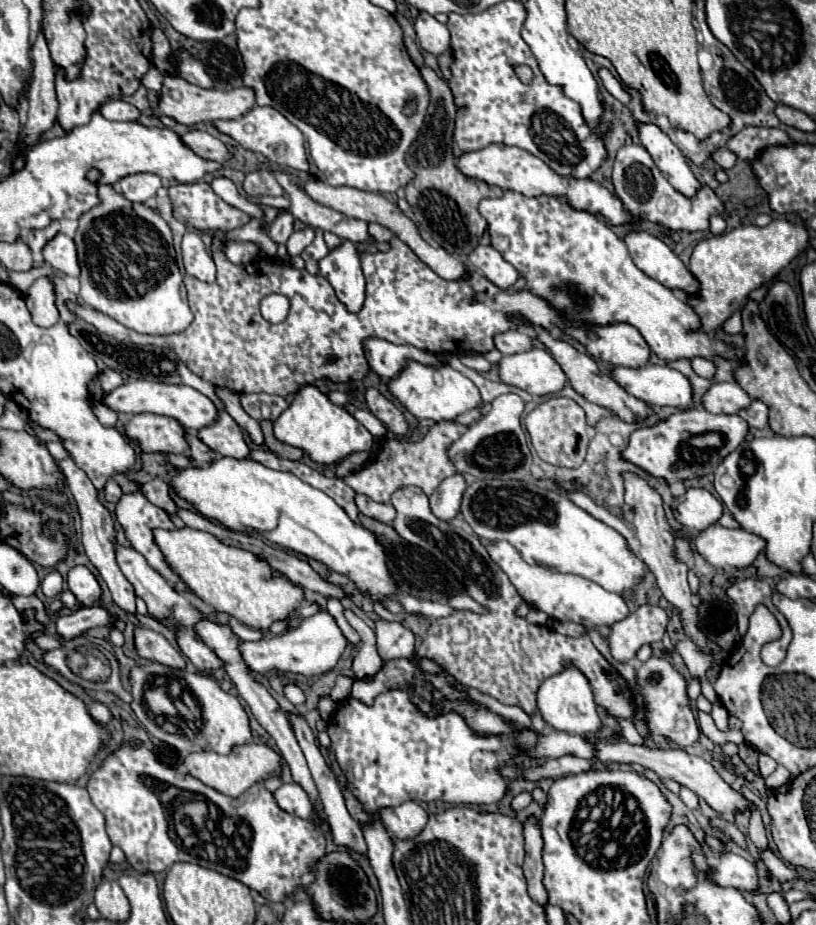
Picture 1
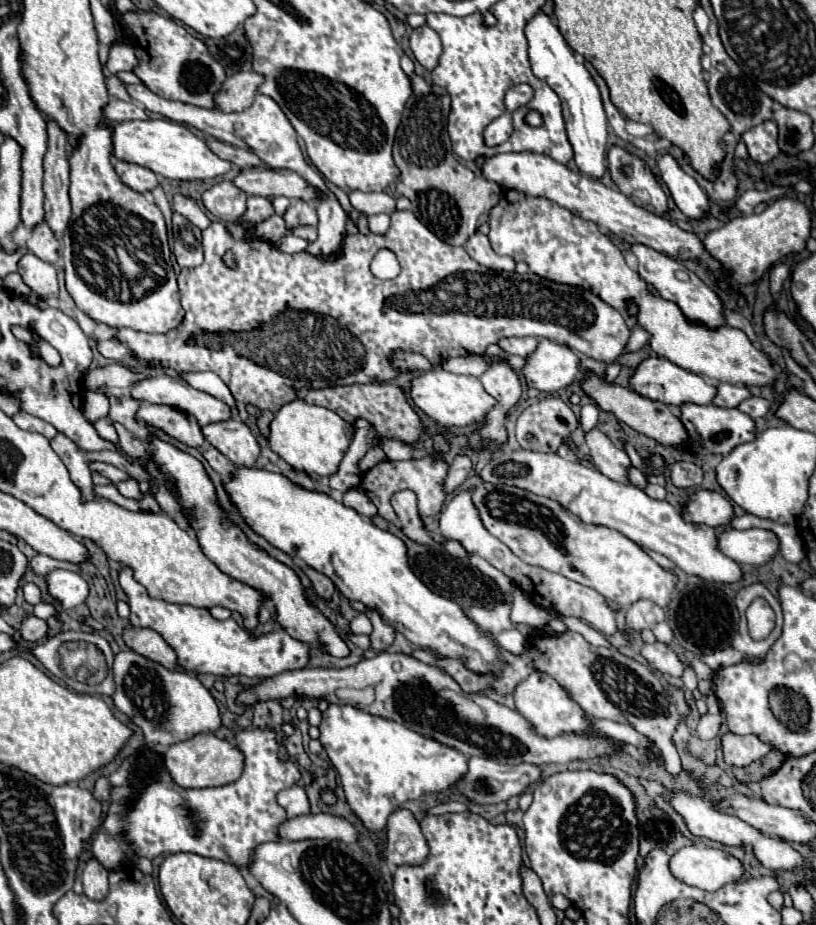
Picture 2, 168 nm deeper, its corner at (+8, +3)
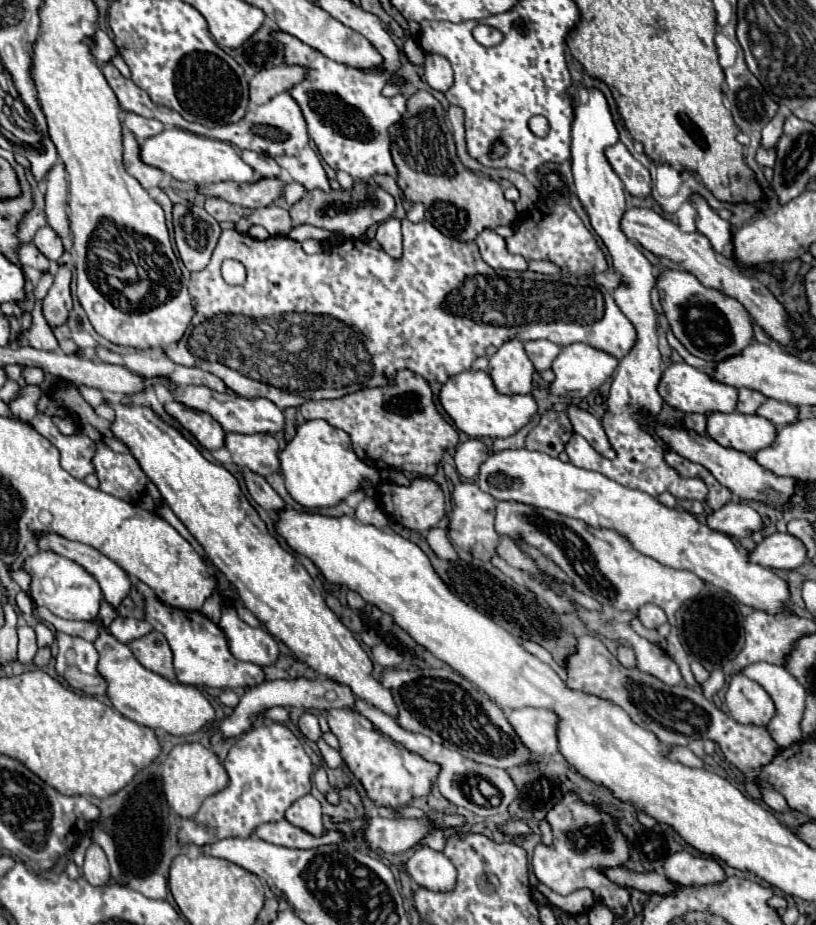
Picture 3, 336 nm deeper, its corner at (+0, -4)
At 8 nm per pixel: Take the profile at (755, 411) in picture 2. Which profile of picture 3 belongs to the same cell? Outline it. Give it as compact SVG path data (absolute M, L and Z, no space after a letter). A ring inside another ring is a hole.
M768 399L762 407L758 407L756 415L770 419L774 425L788 425L792 421L796 421L796 407L790 403L780 403L776 399Z

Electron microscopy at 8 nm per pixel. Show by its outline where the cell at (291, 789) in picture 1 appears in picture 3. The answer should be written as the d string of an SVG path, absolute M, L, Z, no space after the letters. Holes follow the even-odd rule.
M304 795L302 799L294 801L288 811L286 811L286 819L296 825L306 829L312 835L320 835L324 831L322 825L322 809L320 809L320 801L314 799L312 795Z

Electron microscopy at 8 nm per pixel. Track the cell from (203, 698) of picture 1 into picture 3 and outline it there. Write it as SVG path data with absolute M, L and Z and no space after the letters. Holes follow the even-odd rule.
M100 629L100 637L94 641L100 663L98 671L102 669L102 675L108 681L108 697L112 705L128 719L132 719L138 725L152 727L152 729L164 729L170 735L194 735L200 731L208 721L214 719L214 707L210 701L192 685L172 683L164 679L162 675L142 667L138 659L132 655L128 645L120 643L112 635L108 635L104 629Z

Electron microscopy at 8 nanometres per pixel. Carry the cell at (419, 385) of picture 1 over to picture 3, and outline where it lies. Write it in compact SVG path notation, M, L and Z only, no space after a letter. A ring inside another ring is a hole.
M462 371L450 377L440 389L440 405L450 415L454 425L470 437L510 437L524 427L536 413L532 395L498 395L492 379L484 371Z

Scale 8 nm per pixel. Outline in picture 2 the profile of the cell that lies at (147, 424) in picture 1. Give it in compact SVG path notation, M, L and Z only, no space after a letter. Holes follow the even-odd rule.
M142 404L138 410L138 418L150 426L164 430L172 438L178 438L186 446L200 448L204 444L202 426L196 422L196 418L192 420L192 416L188 416L186 412L182 412L174 406Z

